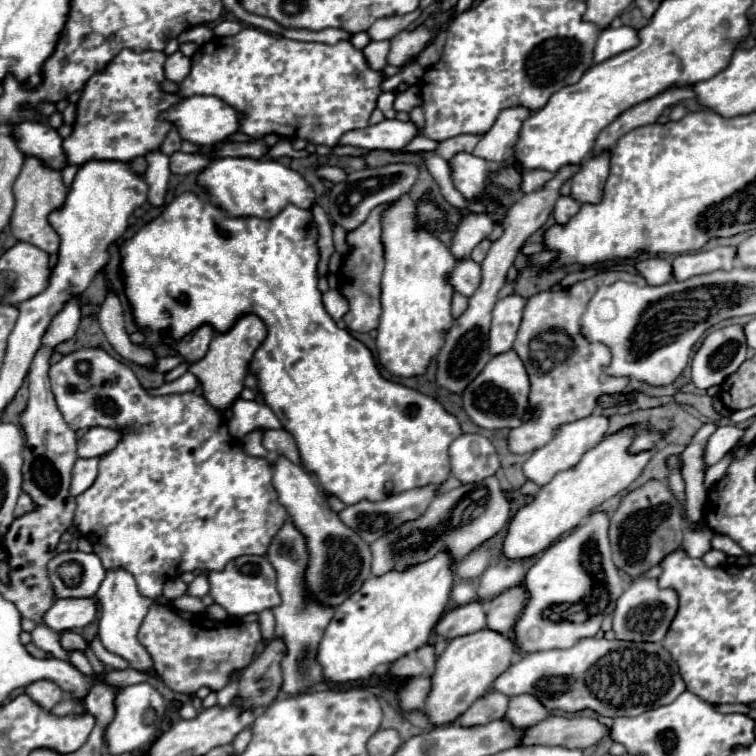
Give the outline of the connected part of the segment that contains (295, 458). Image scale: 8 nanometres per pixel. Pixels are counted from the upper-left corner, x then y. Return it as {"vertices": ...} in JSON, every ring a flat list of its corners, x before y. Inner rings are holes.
{"vertices":[[274,428,264,430,262,446,264,446,268,452,286,456,290,462,300,464,300,454,298,454,296,442,294,442,292,436,290,436,286,430,282,430,282,428,278,428,278,430,274,430]]}

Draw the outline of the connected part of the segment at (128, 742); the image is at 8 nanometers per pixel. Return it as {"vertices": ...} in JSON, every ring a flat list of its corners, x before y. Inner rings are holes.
{"vertices":[[148,682,120,688,116,692,114,706,116,706,114,720,106,728,106,740,108,740,106,750,112,754,124,754,146,746,152,740,152,736,158,732,158,726,166,712,166,700]]}

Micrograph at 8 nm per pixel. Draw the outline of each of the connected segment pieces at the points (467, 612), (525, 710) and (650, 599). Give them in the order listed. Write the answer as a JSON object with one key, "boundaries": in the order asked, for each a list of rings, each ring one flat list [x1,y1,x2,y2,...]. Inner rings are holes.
{"boundaries":[[[472,600,464,606,448,610,436,624,436,632,446,638,454,638,454,636,464,636,468,632,476,632,484,626,486,626,484,604,480,600]],[[520,694,510,698,506,720,516,728,530,728,540,720,546,720,552,712,532,694]],[[638,578,630,584,630,588,618,598,614,608,614,622,612,630,616,632,618,640,626,642,660,642,666,636,666,630,676,614,678,596,672,590,658,588,656,580]]]}

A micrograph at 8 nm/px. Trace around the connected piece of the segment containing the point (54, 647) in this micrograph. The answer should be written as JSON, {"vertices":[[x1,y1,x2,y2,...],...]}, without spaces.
{"vertices":[[36,626,30,634,32,634,32,642,34,642,38,648,54,654,54,658,70,660,70,658,68,658,68,652,60,646,60,634,58,634,58,632,54,632,54,630,46,628,46,626]]}

